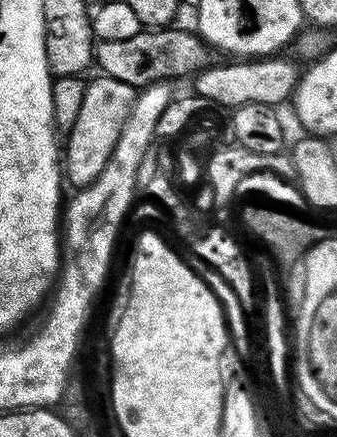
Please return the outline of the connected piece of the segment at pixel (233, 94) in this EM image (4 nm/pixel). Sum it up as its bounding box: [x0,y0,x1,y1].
[194,55,301,110]

